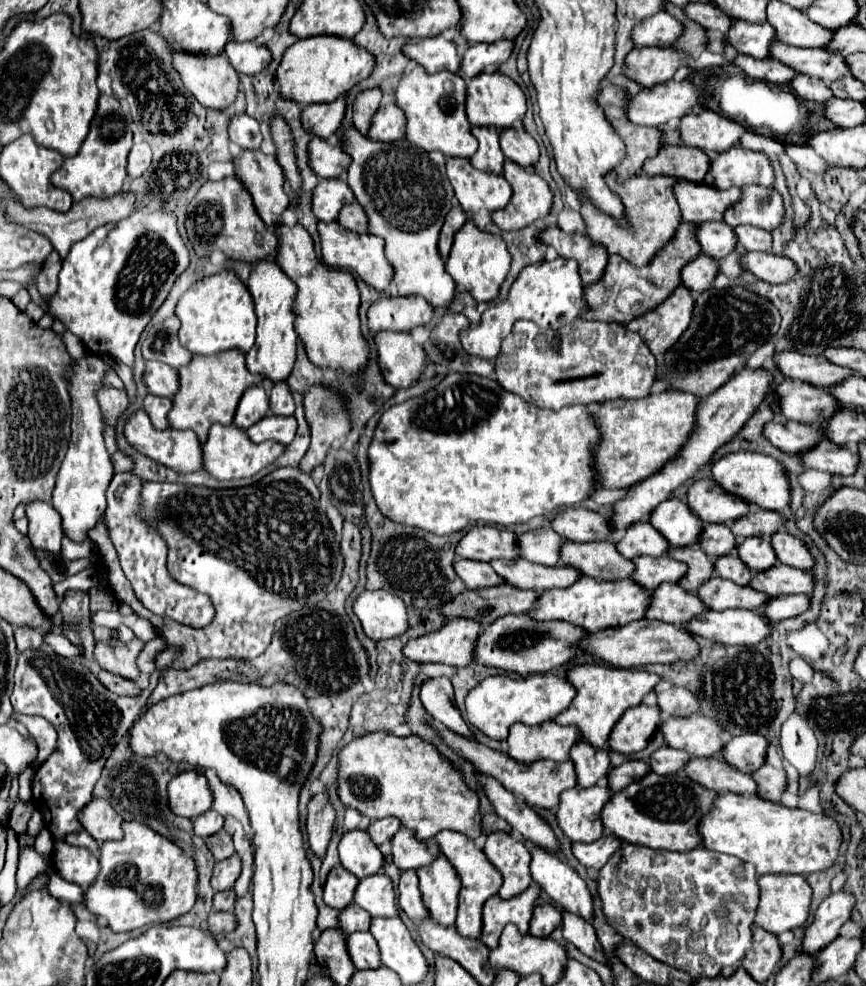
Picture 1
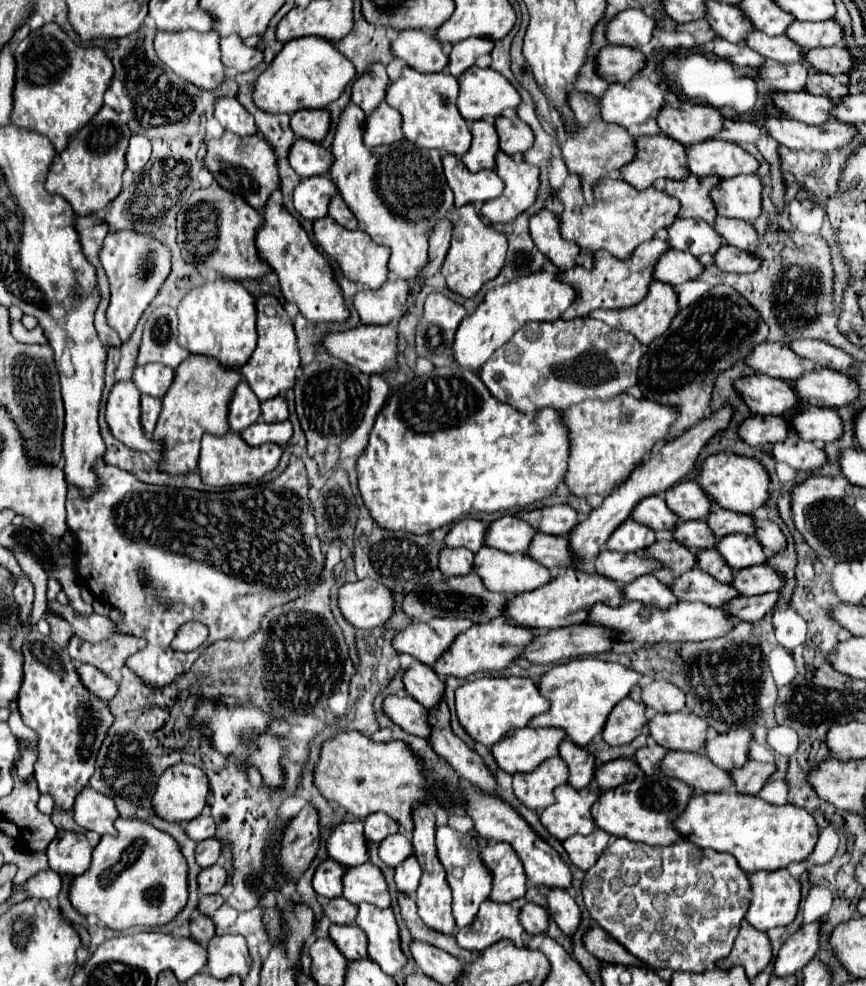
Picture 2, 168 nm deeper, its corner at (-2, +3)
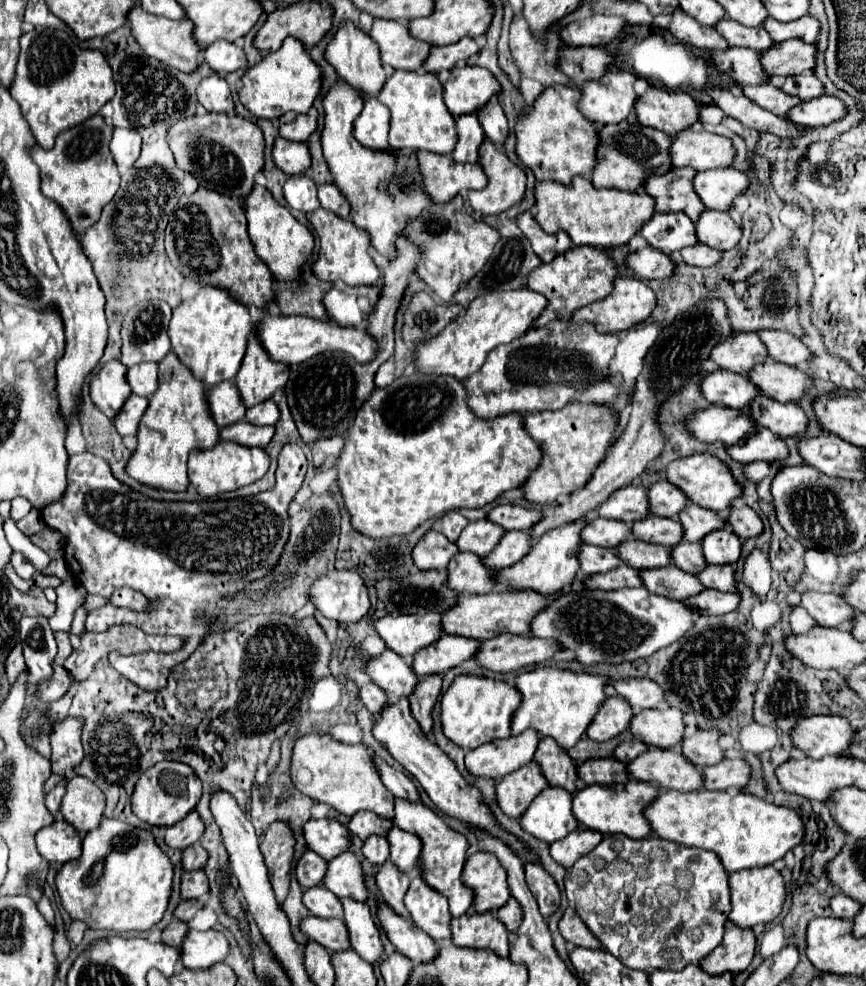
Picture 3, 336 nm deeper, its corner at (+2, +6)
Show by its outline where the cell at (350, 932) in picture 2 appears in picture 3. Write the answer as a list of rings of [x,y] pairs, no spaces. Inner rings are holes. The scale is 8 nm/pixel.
[[[307,916],[301,922],[301,930],[309,936],[309,940],[315,940],[323,944],[329,952],[341,952],[349,950],[349,932],[345,932],[343,920],[325,920]]]

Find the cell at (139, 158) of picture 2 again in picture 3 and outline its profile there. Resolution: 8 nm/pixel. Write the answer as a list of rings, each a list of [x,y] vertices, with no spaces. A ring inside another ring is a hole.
[[[115,128],[113,140],[111,140],[111,154],[119,170],[133,168],[133,164],[137,162],[137,156],[141,154],[141,136],[135,130]]]

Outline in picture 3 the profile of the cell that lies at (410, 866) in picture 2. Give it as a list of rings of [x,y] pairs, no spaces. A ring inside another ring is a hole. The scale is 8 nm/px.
[[[397,826],[391,828],[387,834],[387,840],[391,844],[391,860],[397,864],[397,868],[405,874],[417,870],[419,866],[419,854],[421,854],[421,840],[413,836],[411,832],[405,832]]]

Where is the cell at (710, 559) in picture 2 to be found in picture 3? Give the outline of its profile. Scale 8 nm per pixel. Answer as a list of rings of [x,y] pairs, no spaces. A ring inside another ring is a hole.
[[[683,540],[671,552],[673,552],[673,564],[681,566],[683,570],[687,570],[691,574],[701,572],[707,566],[705,564],[705,556],[701,552],[701,542],[687,542],[687,540]]]

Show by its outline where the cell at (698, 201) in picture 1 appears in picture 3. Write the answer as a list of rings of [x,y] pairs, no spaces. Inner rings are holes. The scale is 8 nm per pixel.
[[[671,168],[667,174],[649,176],[645,180],[645,192],[655,198],[657,210],[685,212],[693,222],[705,210],[701,198],[693,188],[693,168]]]

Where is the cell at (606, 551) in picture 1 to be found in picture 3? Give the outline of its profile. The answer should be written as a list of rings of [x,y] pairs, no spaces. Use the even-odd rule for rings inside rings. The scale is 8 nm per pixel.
[[[505,532],[499,546],[489,556],[485,556],[485,564],[497,570],[505,566],[513,566],[529,554],[531,546],[533,546],[533,540],[529,532]]]

